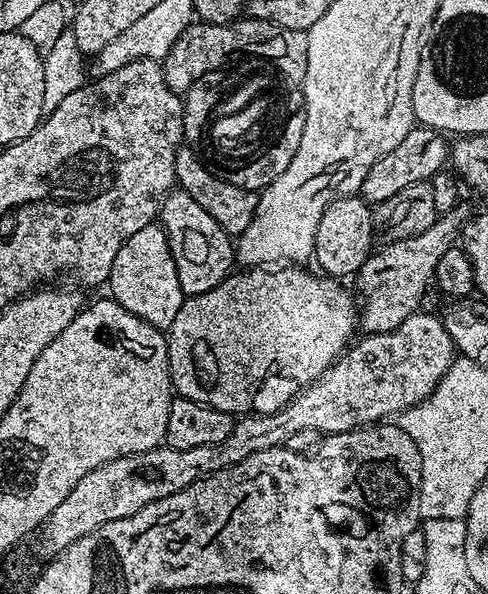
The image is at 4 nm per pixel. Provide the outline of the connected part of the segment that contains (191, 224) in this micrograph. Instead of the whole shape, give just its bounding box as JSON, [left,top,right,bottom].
[158,189,233,297]

